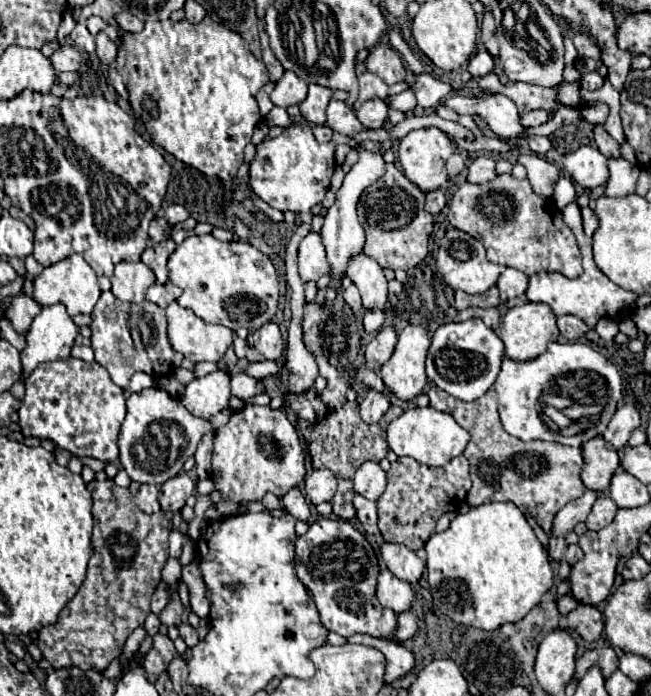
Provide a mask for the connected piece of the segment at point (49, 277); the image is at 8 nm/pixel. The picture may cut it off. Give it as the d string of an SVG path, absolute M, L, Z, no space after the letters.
M70 255L68 259L46 267L36 279L34 279L34 299L40 305L56 305L62 303L68 311L70 317L78 315L78 313L86 313L90 315L96 301L100 297L100 285L98 285L98 277L92 271L92 267L82 259L82 255Z

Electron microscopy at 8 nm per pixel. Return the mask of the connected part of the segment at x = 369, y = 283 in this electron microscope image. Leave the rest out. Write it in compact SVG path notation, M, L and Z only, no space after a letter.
M364 253L350 257L346 277L350 277L352 283L360 289L364 309L384 309L388 299L388 281L382 267L374 259Z

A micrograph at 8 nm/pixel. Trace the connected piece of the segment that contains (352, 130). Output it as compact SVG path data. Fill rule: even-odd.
M330 101L328 109L326 109L326 115L328 115L328 121L326 125L336 131L336 133L342 133L346 137L354 137L356 133L360 131L368 131L352 111L346 109L344 101Z

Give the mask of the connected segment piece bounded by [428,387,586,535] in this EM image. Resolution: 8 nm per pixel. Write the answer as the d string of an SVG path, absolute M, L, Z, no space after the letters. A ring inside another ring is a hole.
M432 387L428 391L428 397L430 407L450 413L456 419L456 423L472 435L464 451L464 457L470 461L472 477L472 489L468 491L466 503L470 507L478 507L492 501L512 501L524 515L534 517L536 523L544 529L544 533L550 535L554 515L568 501L578 499L586 489L580 477L584 465L580 447L568 447L546 441L530 441L528 445L508 435L498 419L498 401L494 389L470 403L460 401L438 387Z

